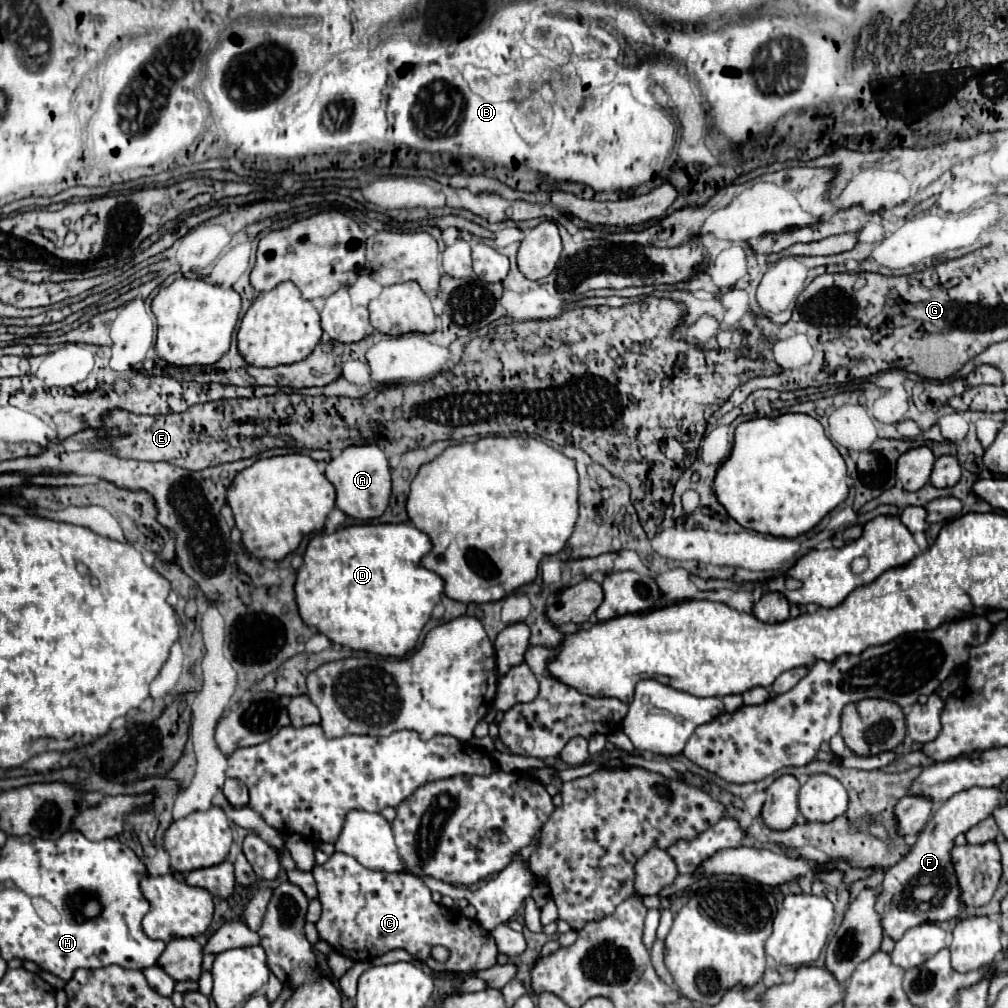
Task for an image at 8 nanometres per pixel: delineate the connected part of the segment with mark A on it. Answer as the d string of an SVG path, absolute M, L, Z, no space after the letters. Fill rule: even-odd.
M376 444L348 446L340 456L332 458L326 466L326 478L336 488L336 506L356 520L374 520L380 518L390 500L390 466L386 454Z

